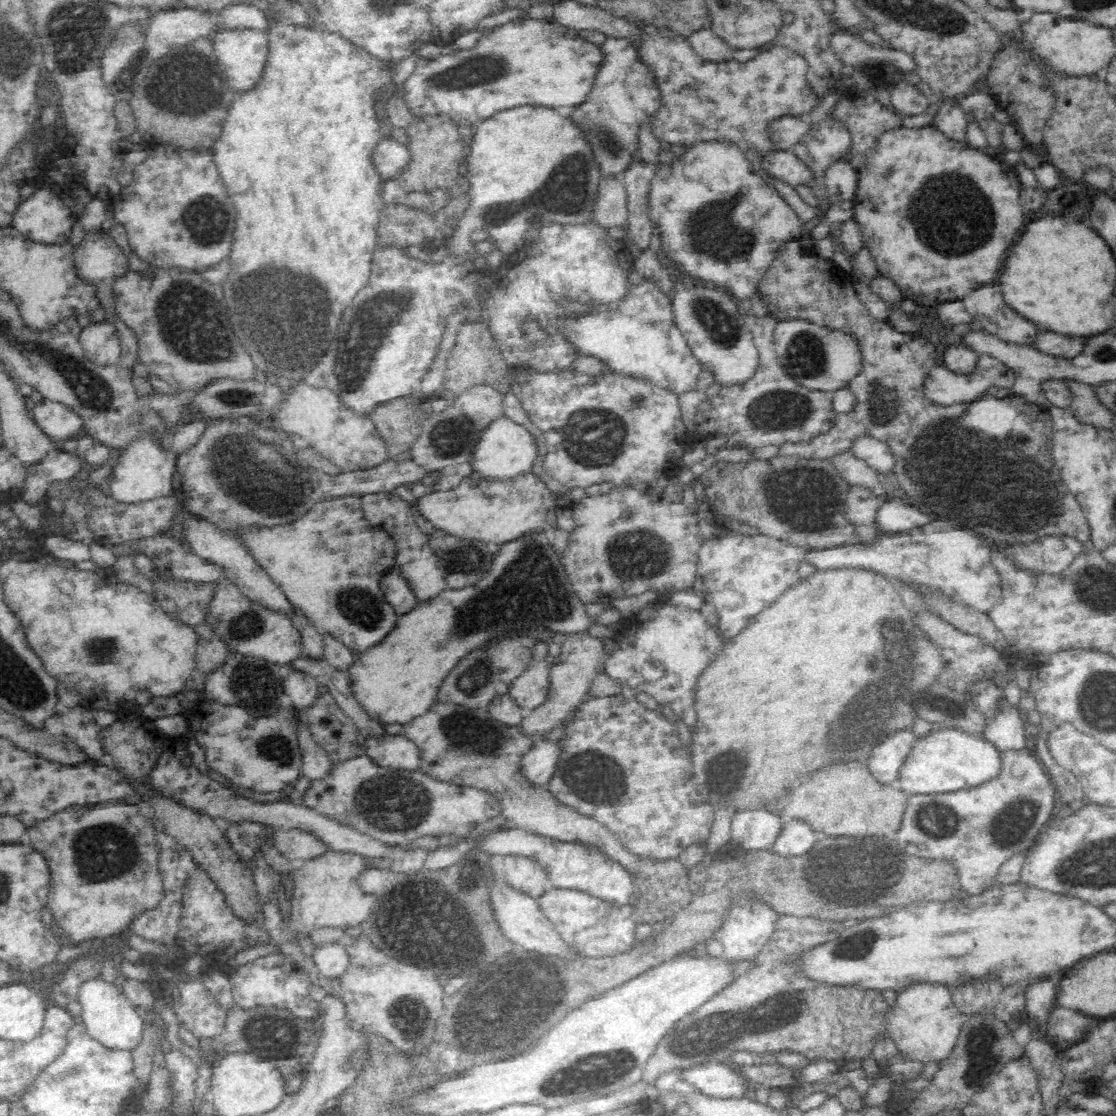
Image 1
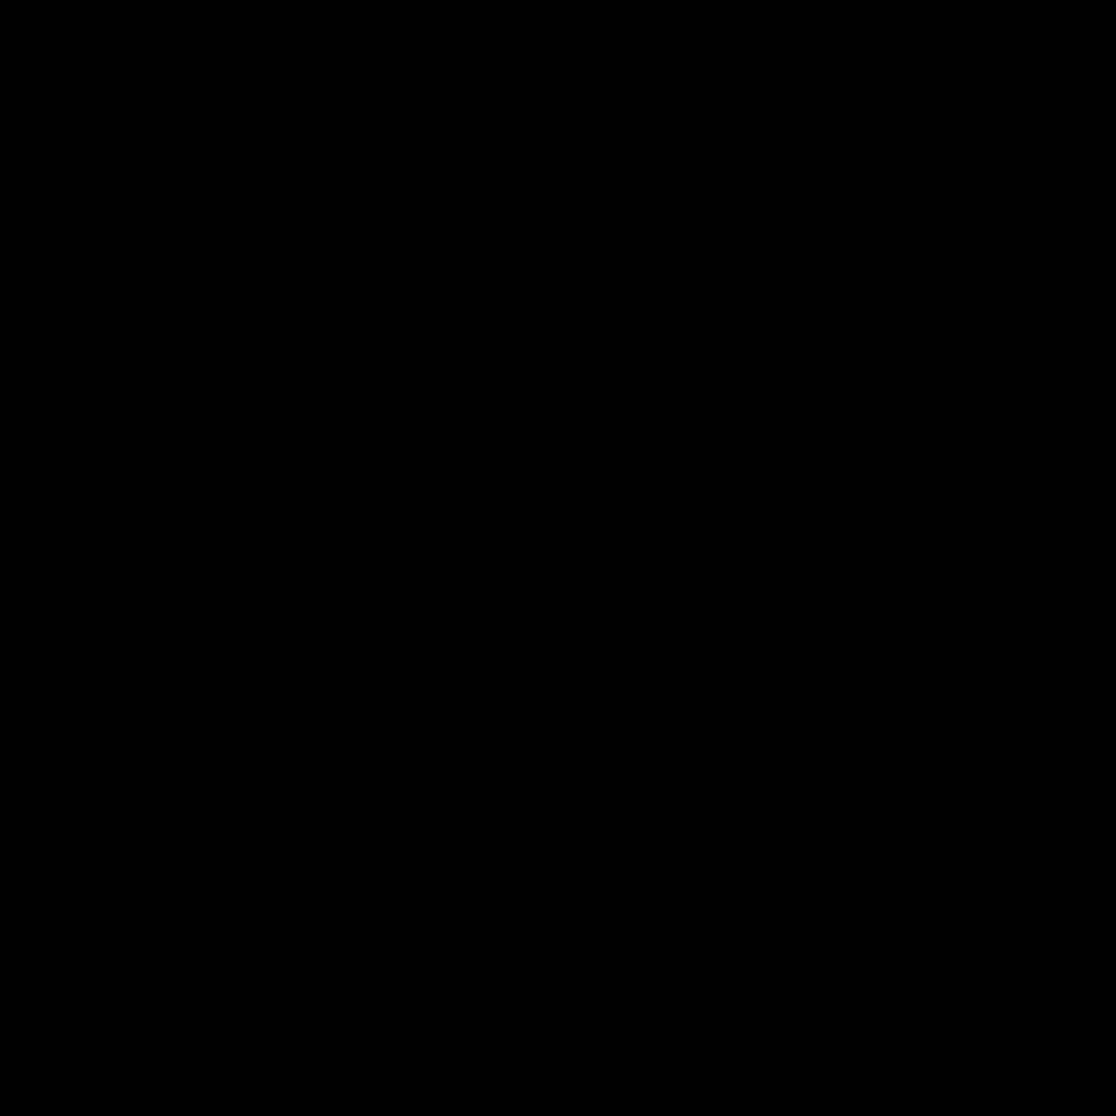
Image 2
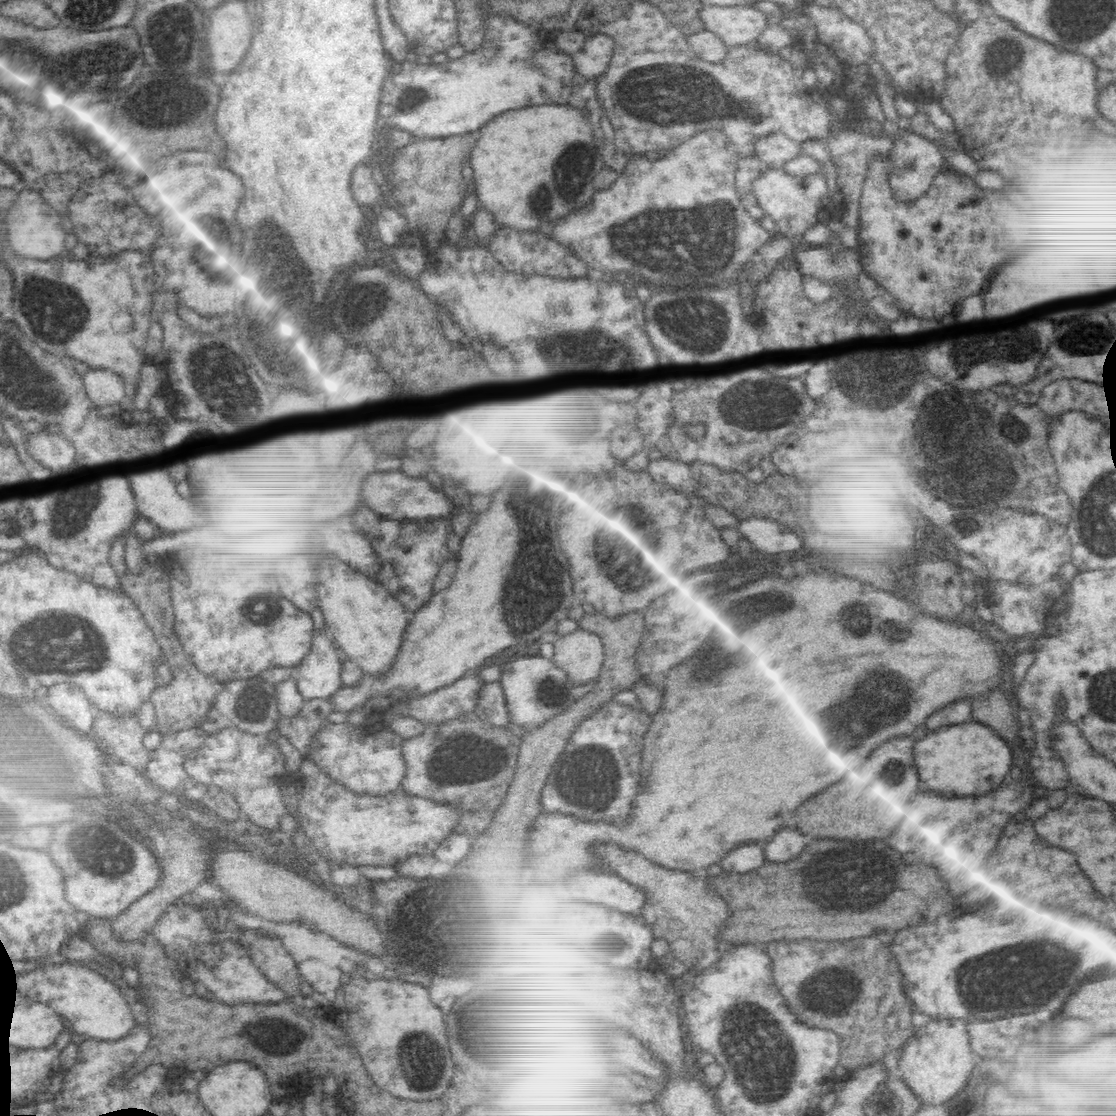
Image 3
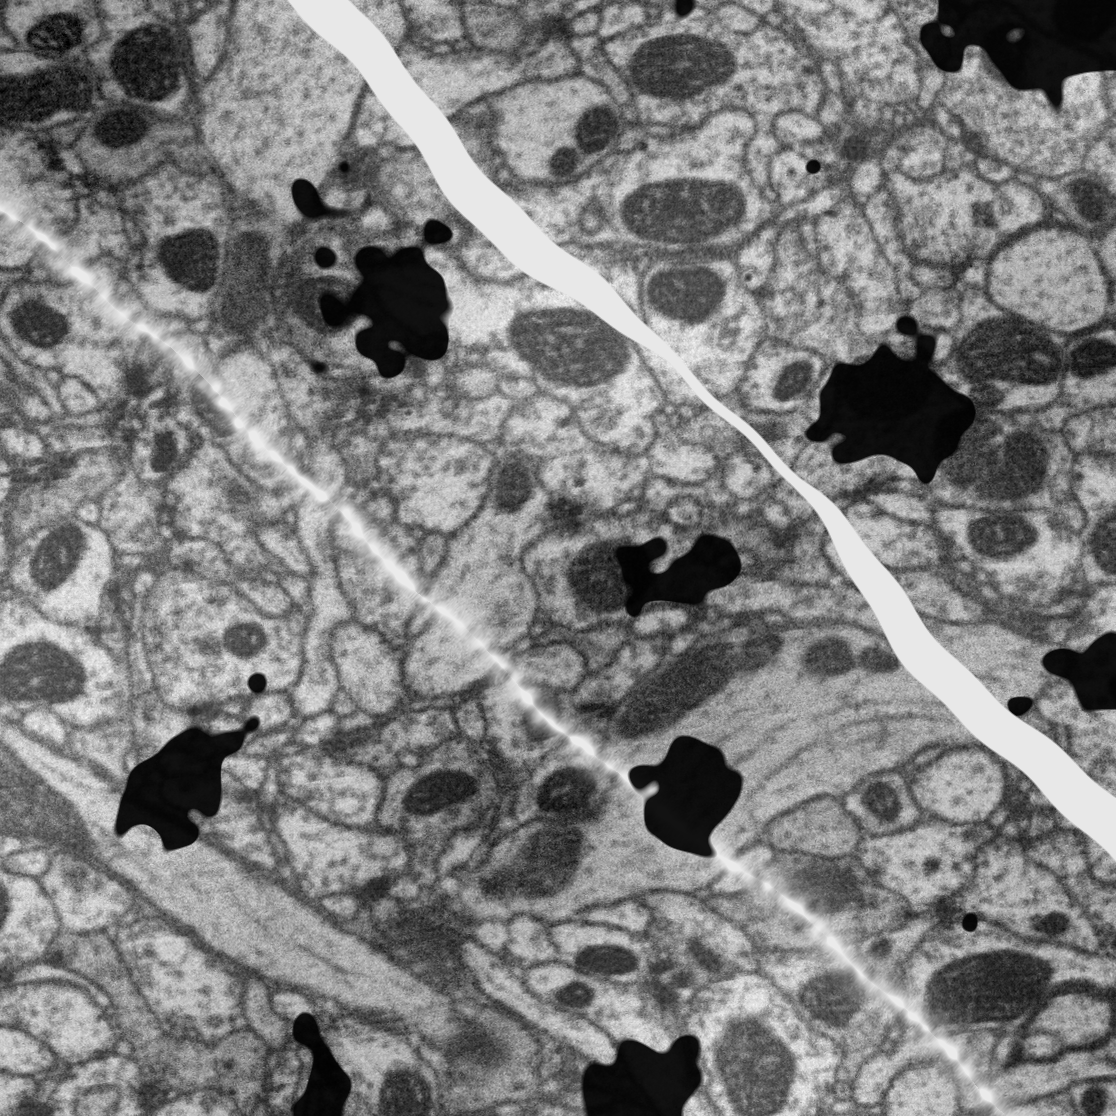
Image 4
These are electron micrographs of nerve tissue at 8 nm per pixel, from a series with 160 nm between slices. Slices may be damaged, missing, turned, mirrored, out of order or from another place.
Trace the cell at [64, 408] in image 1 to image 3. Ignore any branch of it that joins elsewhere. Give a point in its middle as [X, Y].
[57, 454]

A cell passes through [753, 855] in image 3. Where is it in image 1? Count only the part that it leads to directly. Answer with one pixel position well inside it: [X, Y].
[751, 830]

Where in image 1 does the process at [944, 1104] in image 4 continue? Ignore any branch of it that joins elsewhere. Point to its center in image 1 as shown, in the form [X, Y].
[923, 1021]

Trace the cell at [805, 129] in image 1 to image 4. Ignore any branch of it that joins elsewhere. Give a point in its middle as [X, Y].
[792, 128]

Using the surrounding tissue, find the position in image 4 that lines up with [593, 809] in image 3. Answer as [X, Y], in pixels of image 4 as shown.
[580, 829]

